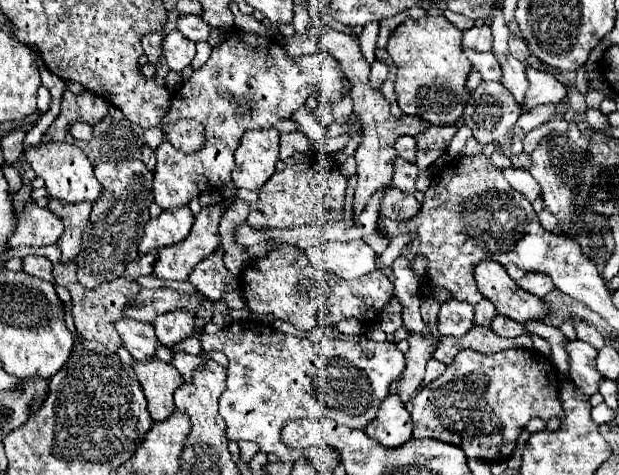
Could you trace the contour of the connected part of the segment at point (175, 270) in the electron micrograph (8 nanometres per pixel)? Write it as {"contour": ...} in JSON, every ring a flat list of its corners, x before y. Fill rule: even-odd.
{"contour":[[213,205,195,215,195,225,185,241,159,251,153,277,163,281,187,281,193,267,219,247,219,219,223,207]]}

